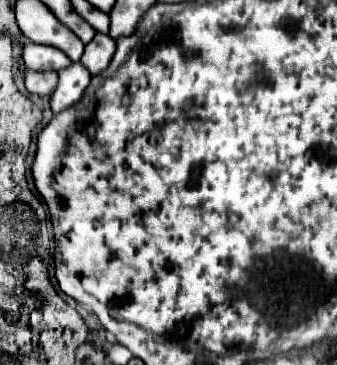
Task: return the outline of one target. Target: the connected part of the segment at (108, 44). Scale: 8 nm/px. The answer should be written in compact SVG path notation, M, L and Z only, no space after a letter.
M97 33L93 37L93 41L85 45L85 53L81 57L81 63L89 69L91 75L97 75L109 65L113 53L115 53L115 41L109 35Z

